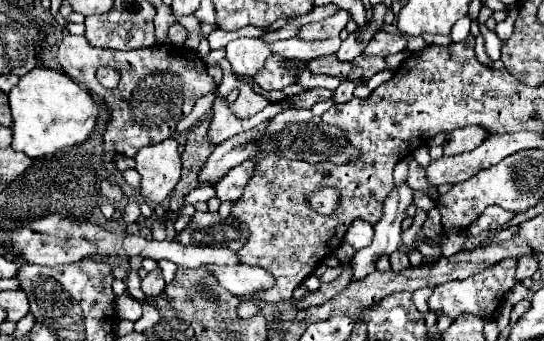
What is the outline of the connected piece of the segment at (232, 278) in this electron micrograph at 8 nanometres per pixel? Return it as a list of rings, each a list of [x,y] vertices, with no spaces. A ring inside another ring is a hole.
[[[207,264],[205,268],[217,278],[217,282],[225,290],[229,290],[235,296],[253,296],[255,290],[269,288],[273,284],[273,276],[267,270],[257,268],[257,266]]]

